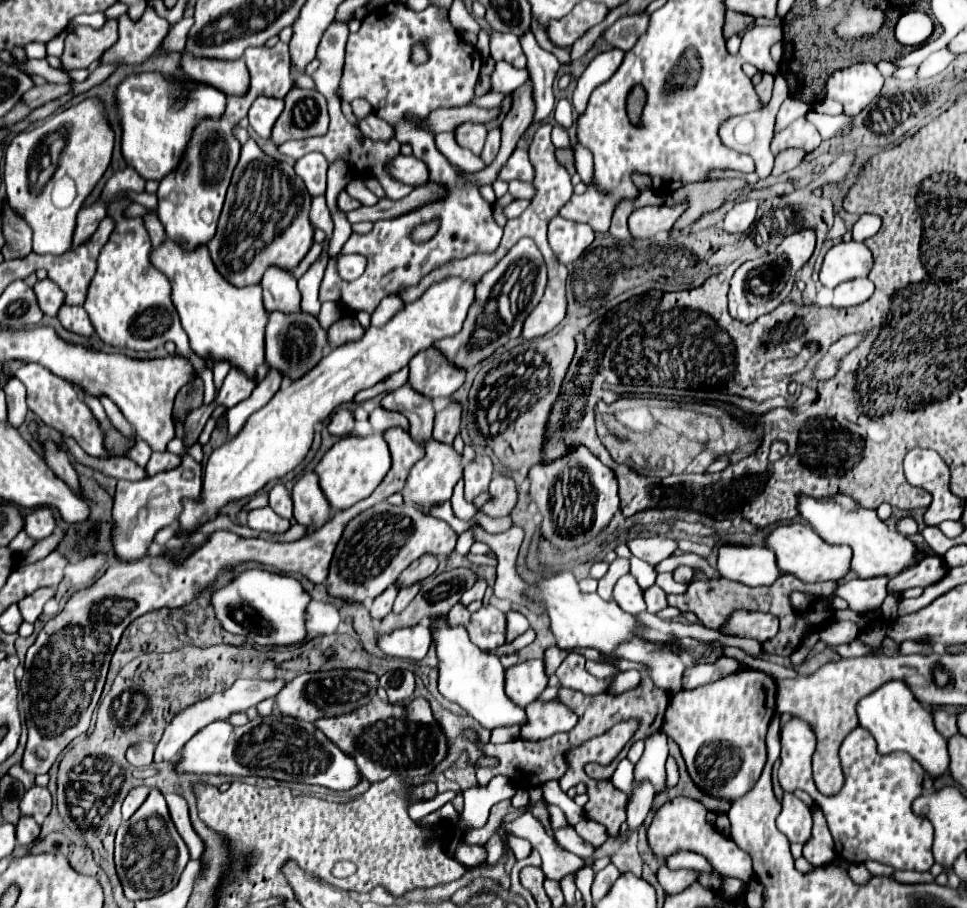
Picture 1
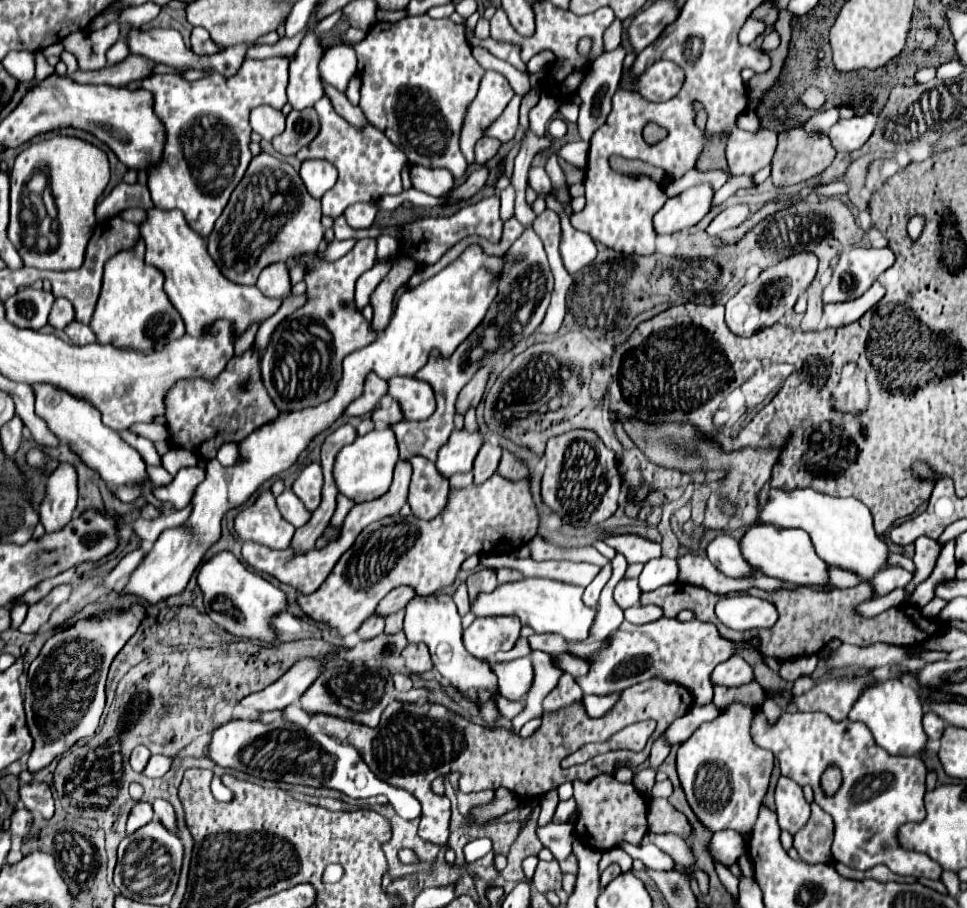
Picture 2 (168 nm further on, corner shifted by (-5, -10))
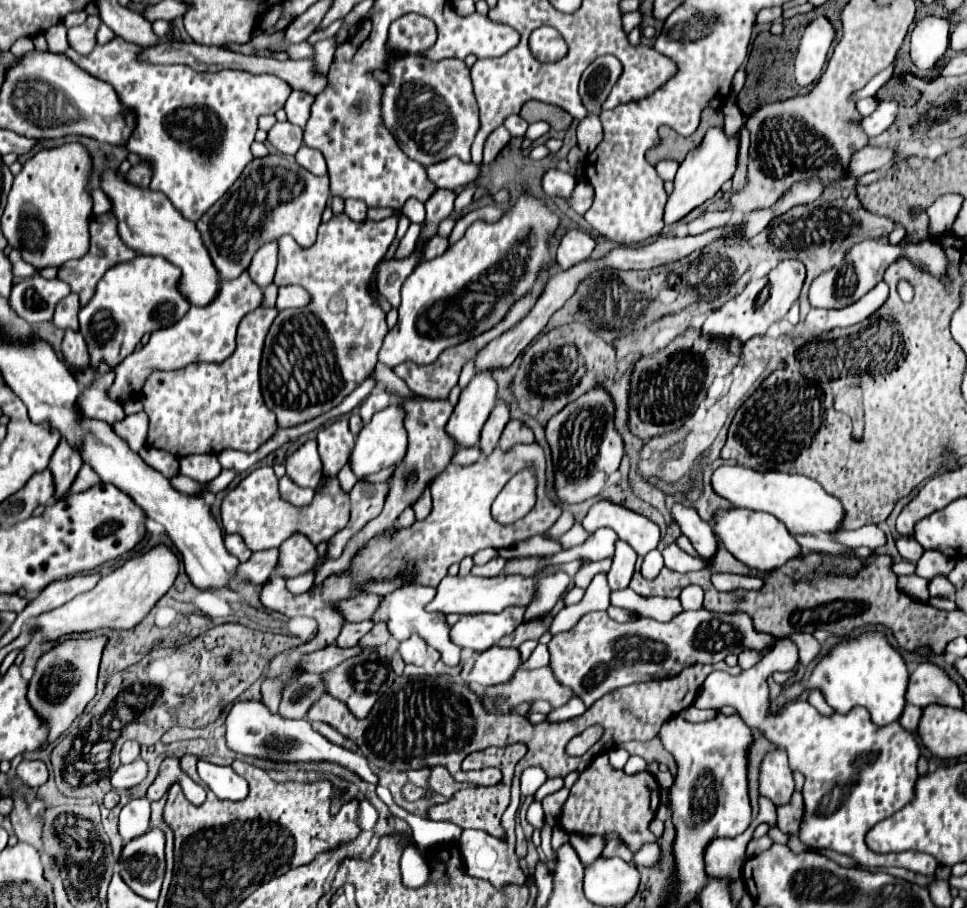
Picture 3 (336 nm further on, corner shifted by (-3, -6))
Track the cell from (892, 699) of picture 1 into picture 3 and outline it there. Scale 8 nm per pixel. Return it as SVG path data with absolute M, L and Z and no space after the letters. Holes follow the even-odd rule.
M865 633L857 639L843 639L829 655L825 655L813 669L809 681L803 685L785 687L779 699L773 701L773 709L783 707L787 699L797 697L803 689L819 689L827 703L837 713L849 713L853 707L861 705L869 711L871 721L877 727L891 725L901 719L901 709L905 709L905 689L909 687L909 673L903 657L887 643L883 633Z

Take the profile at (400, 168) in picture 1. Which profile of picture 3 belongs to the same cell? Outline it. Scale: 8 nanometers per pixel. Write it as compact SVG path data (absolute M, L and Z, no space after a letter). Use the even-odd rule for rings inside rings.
M459 157L445 159L441 163L433 163L427 167L429 181L435 183L439 189L457 191L467 183L473 183L479 175L479 165L463 163Z

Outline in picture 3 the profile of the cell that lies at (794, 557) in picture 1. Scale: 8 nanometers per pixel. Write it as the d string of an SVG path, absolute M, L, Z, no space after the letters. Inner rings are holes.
M729 509L717 511L713 519L713 529L721 541L721 545L741 563L745 563L753 571L769 573L777 567L789 563L789 559L801 557L803 549L797 539L789 533L789 529L769 513L757 513L749 509Z

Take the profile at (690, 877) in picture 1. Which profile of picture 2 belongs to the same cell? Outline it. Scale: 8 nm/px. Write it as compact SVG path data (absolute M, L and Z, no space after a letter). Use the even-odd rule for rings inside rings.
M621 843L621 845L617 845L617 847L623 849L632 859L639 859L647 867L653 867L653 869L657 869L657 871L667 871L667 869L673 869L673 867L675 867L675 863L669 859L669 855L663 853L659 847L655 847L655 845L651 845L651 843L643 847L635 847Z

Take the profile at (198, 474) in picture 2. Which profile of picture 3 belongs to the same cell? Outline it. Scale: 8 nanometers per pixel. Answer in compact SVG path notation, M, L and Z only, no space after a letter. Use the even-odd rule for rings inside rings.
M189 455L179 459L179 473L195 479L197 483L209 483L221 473L221 465L215 455Z

